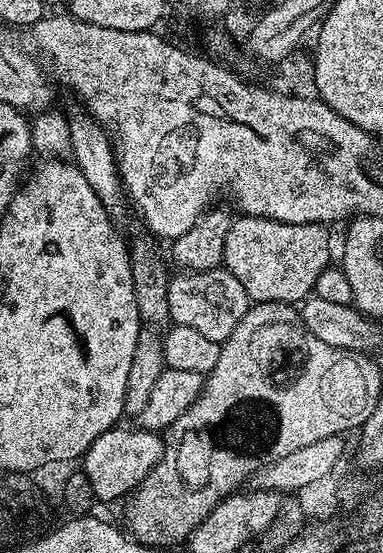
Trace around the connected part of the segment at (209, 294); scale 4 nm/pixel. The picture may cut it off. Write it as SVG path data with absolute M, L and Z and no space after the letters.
M221 268L180 272L177 278L176 275L169 277L167 304L170 307L170 320L175 325L197 329L202 336L222 344L247 312L250 299L236 277L227 268Z

